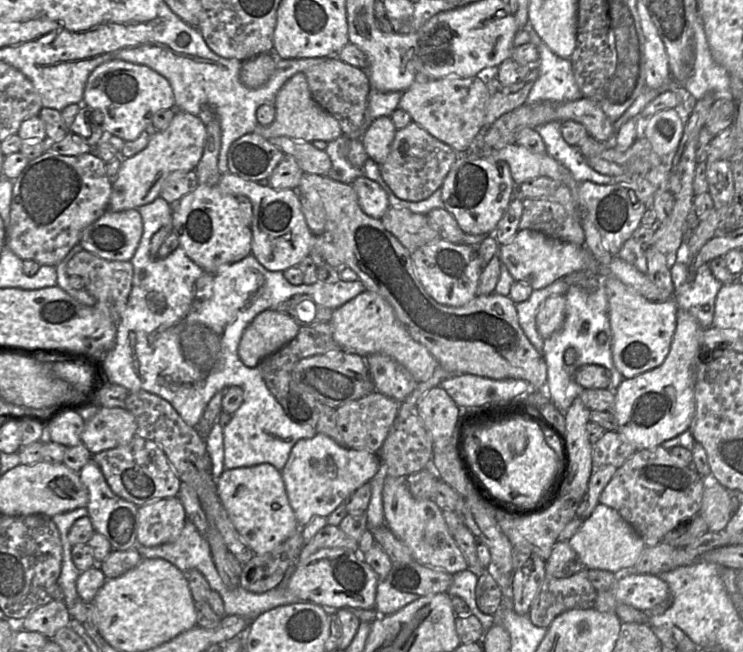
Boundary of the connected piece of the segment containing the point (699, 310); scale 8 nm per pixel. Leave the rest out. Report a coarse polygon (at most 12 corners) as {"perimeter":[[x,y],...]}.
{"perimeter":[[685,244],[670,268],[678,308],[713,325],[723,283],[708,263],[688,282]]}

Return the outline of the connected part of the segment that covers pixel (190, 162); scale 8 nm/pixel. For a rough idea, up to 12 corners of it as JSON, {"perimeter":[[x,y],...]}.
{"perimeter":[[198,116],[169,126],[120,165],[109,210],[138,209],[174,173],[194,171],[206,142]]}

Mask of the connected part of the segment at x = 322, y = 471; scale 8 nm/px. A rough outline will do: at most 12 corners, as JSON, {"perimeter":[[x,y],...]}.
{"perimeter":[[325,434],[281,475],[299,526],[328,517],[381,465]]}

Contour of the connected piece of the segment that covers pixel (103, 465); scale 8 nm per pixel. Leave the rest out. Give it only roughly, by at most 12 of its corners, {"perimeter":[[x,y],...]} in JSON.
{"perimeter":[[137,435],[92,455],[109,487],[140,507],[178,497],[163,450]]}

